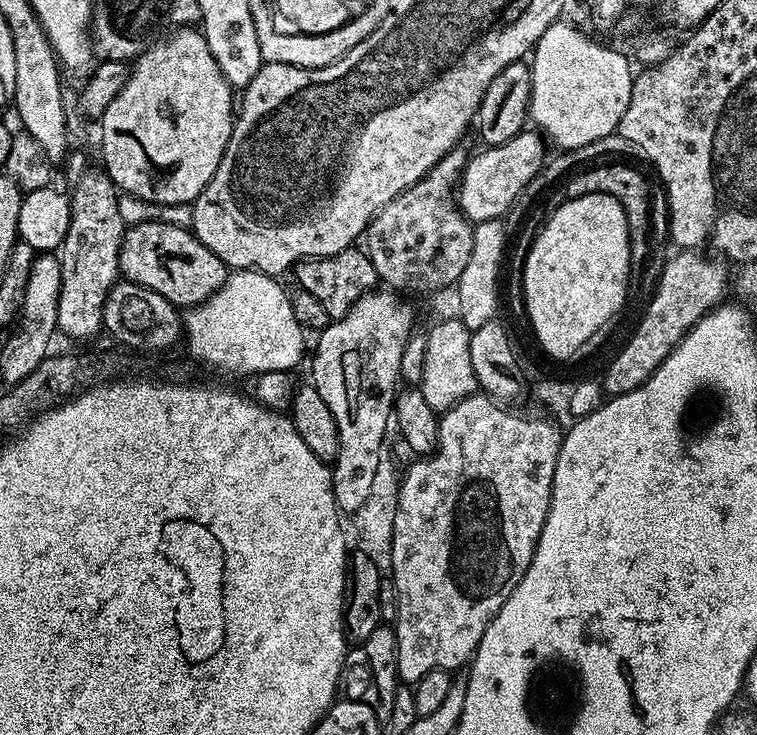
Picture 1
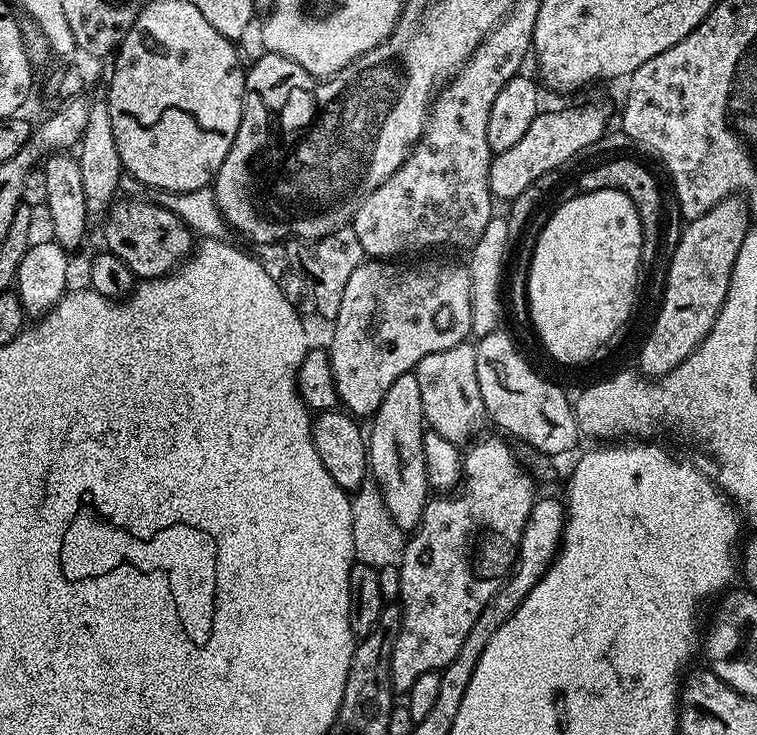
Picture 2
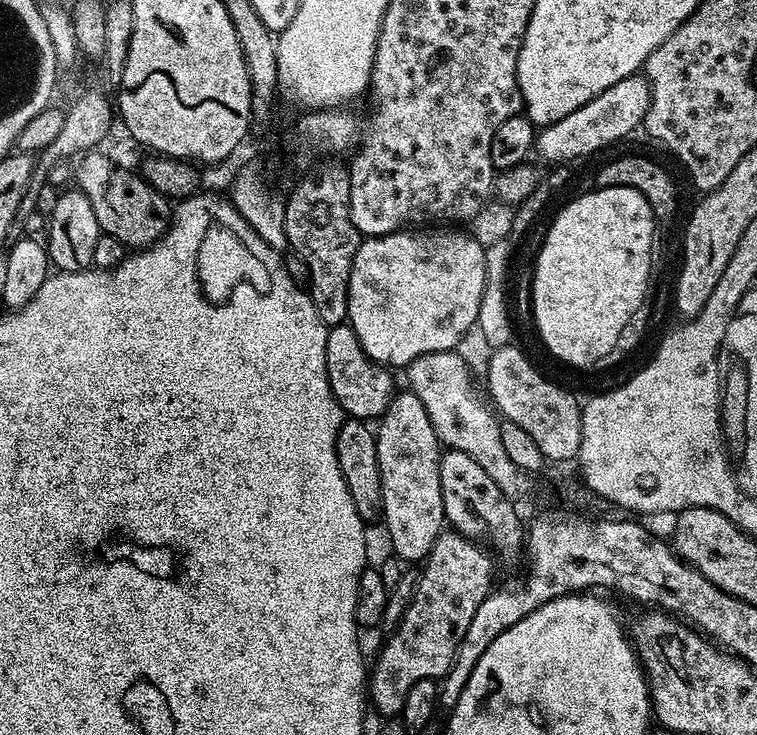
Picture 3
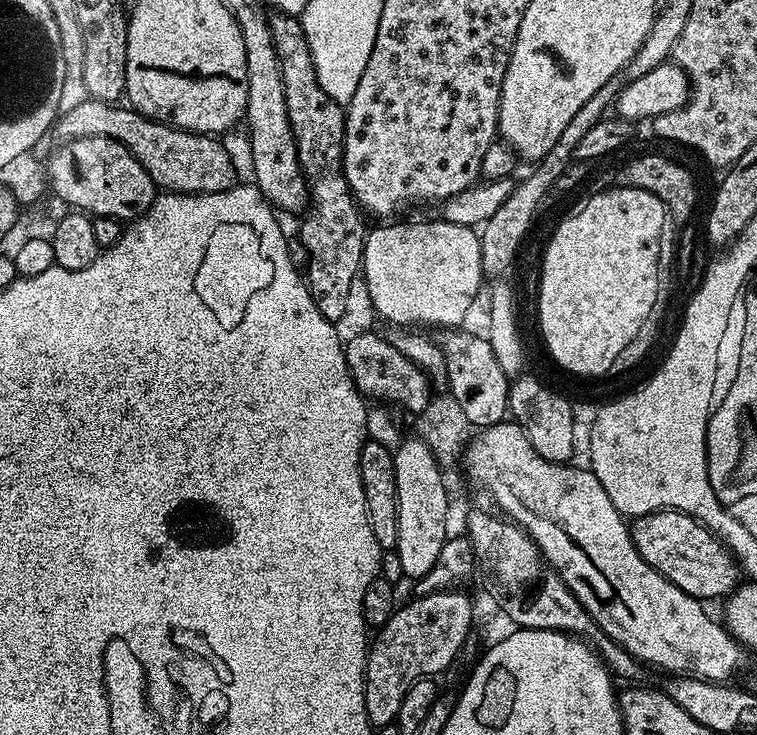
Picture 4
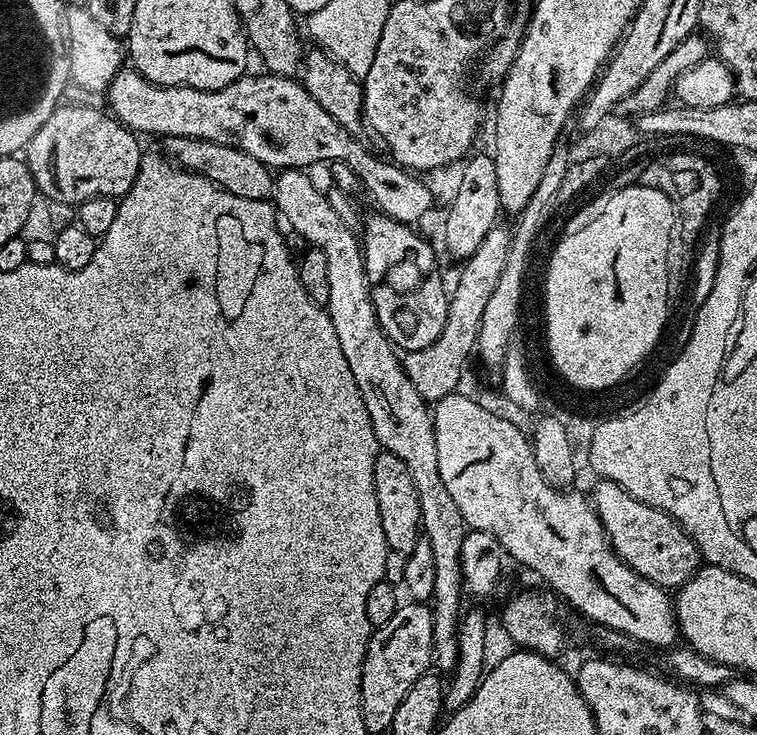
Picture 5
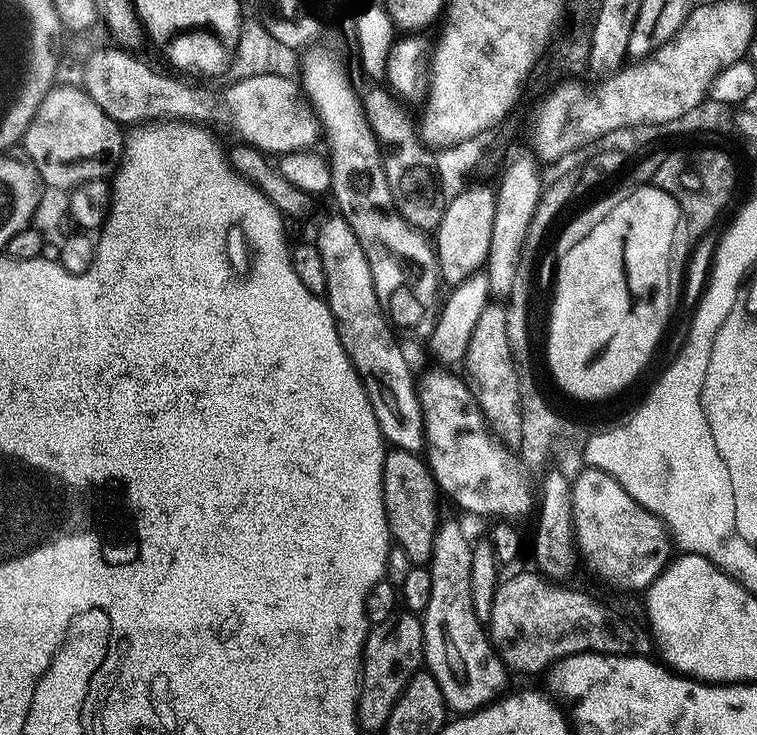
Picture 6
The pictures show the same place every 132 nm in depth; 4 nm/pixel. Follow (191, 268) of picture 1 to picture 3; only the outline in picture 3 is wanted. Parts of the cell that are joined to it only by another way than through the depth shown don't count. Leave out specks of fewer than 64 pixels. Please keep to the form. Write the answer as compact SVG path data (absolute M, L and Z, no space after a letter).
M100 150L87 153L80 162L76 168L76 180L80 183L77 185L79 191L90 198L90 206L94 206L94 218L98 218L103 235L118 238L118 242L122 242L128 250L149 248L154 241L162 239L172 223L174 211L167 196L148 184L142 175L119 168Z

